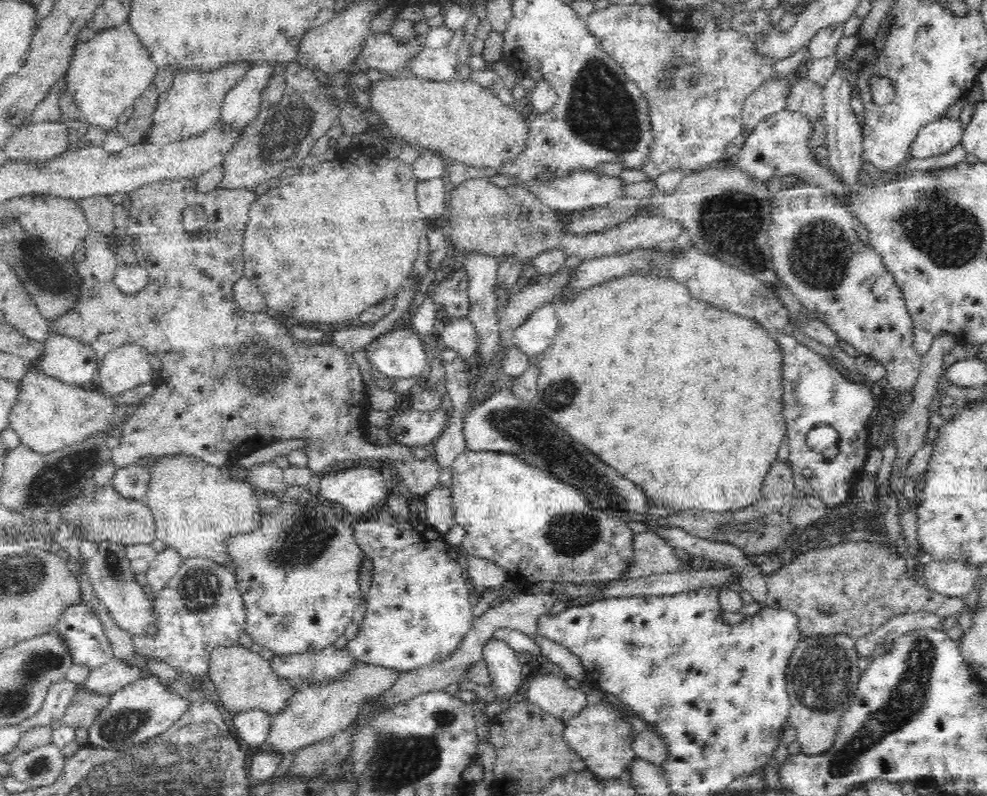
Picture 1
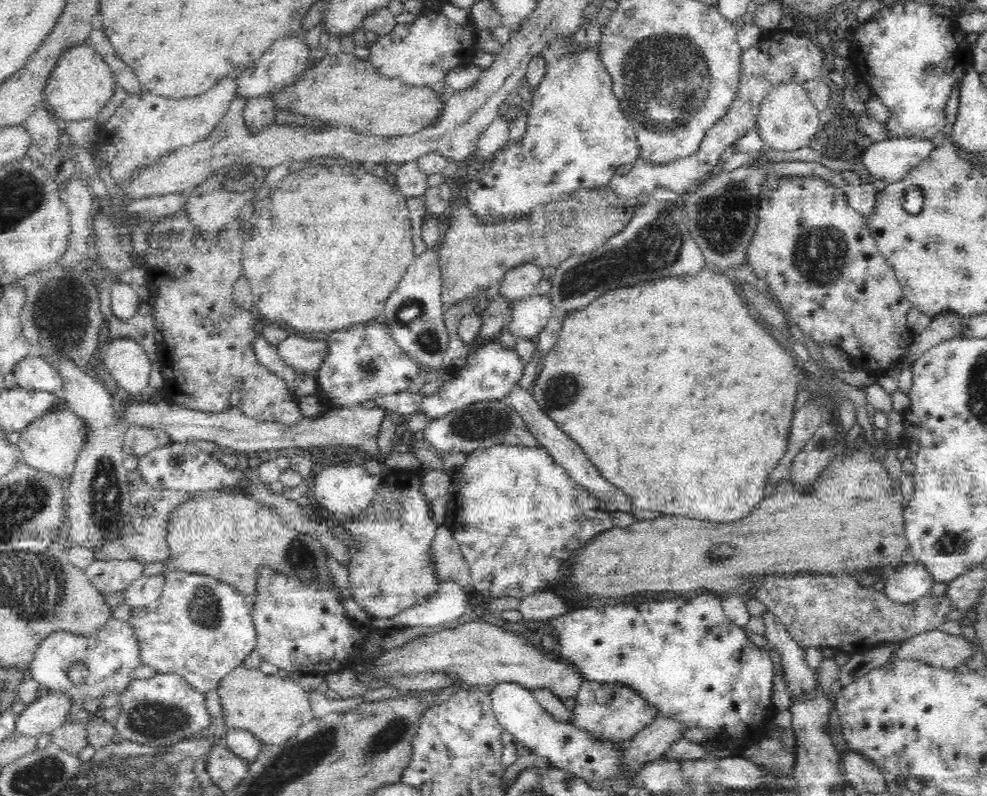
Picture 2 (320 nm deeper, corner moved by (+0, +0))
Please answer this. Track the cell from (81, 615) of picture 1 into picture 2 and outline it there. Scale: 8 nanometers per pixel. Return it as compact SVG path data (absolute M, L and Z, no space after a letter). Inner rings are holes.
M111 620L104 626L104 628L98 630L94 635L78 635L72 632L58 631L48 635L37 649L35 658L30 664L31 677L39 684L43 684L49 688L49 690L64 691L64 693L70 693L72 699L74 699L74 710L68 714L66 722L72 722L72 720L79 720L88 724L90 712L87 712L83 704L86 703L86 698L99 698L101 699L108 694L114 696L121 695L121 692L128 686L128 683L132 680L130 678L131 673L140 666L140 646L138 644L137 636L134 635L132 627L128 622L122 622L122 620ZM77 665L84 665L84 669L87 670L85 677L81 681L74 681L70 677L70 669Z

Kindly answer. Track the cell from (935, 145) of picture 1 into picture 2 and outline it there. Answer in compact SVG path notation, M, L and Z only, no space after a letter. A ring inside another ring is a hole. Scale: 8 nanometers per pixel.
M894 138L876 142L857 156L873 178L886 184L898 182L936 151L928 138Z

